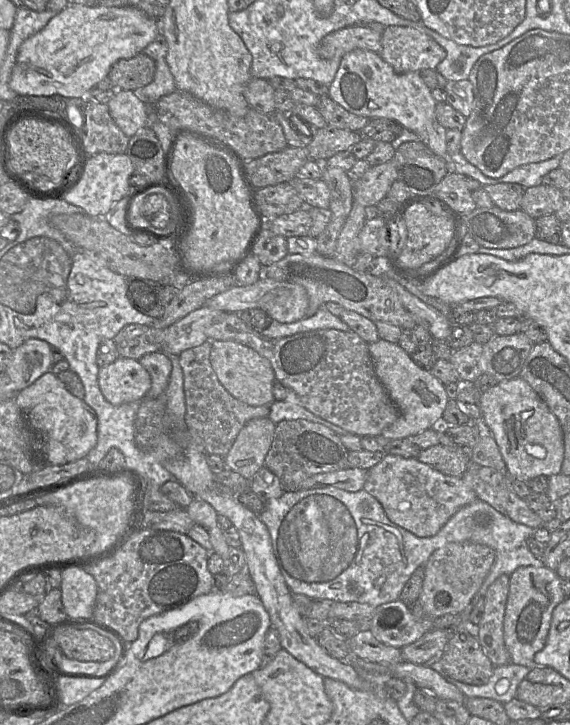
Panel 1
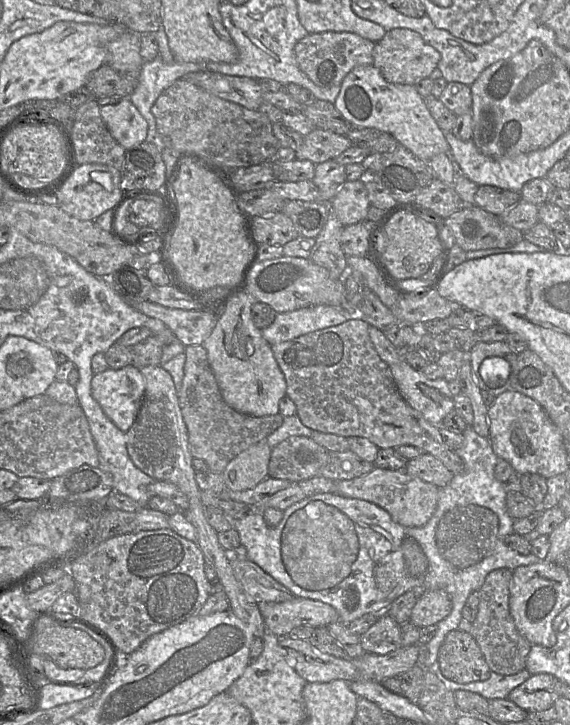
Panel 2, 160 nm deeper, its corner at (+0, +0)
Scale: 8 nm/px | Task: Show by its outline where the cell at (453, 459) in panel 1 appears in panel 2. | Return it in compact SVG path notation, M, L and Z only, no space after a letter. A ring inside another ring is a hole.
M422 453L408 460L404 469L408 474L438 488L448 484L454 477L454 474L438 458L429 453Z

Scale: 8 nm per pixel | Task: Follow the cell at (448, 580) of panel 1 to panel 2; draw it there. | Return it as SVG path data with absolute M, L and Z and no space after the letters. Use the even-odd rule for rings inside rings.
M427 590L419 597L412 609L410 622L420 629L436 625L449 615L452 602L444 590Z

